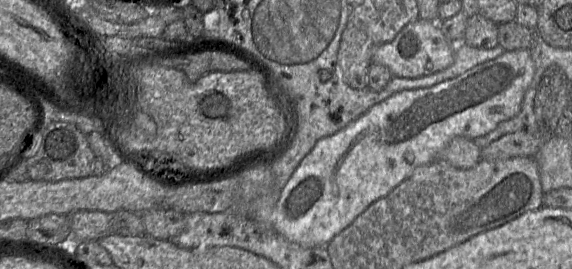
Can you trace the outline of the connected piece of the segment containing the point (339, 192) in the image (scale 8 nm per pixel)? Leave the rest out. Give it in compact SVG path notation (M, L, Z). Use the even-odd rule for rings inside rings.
M528 49L505 51L499 57L476 65L465 73L429 88L404 90L386 100L375 104L367 112L349 123L335 134L316 142L312 150L300 162L288 182L283 187L279 200L272 213L272 228L286 240L302 247L327 246L328 243L346 227L348 227L372 203L388 195L394 188L407 179L419 166L429 164L438 159L438 154L457 136L475 139L494 130L500 122L516 116L522 105L526 90L530 86L535 73L535 64Z

